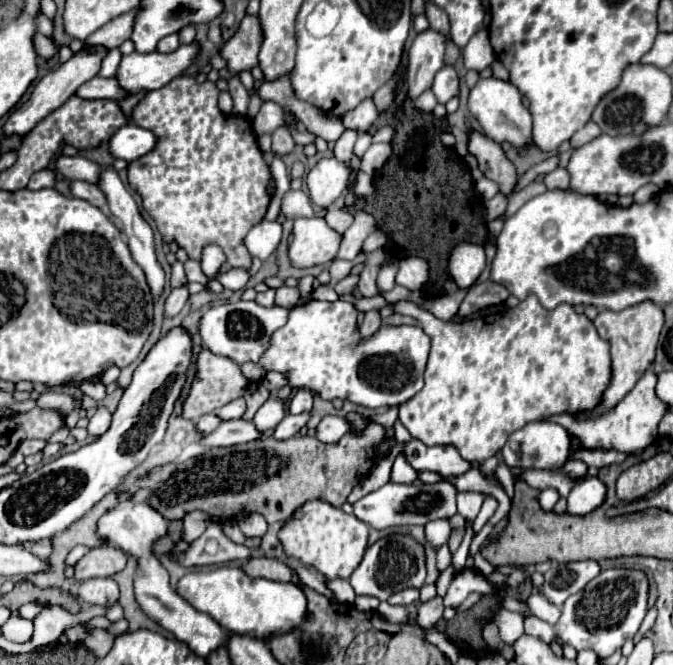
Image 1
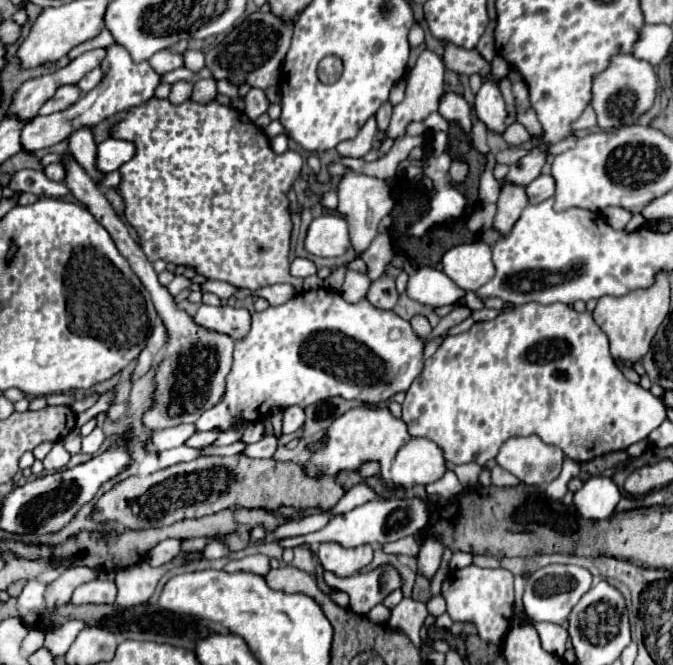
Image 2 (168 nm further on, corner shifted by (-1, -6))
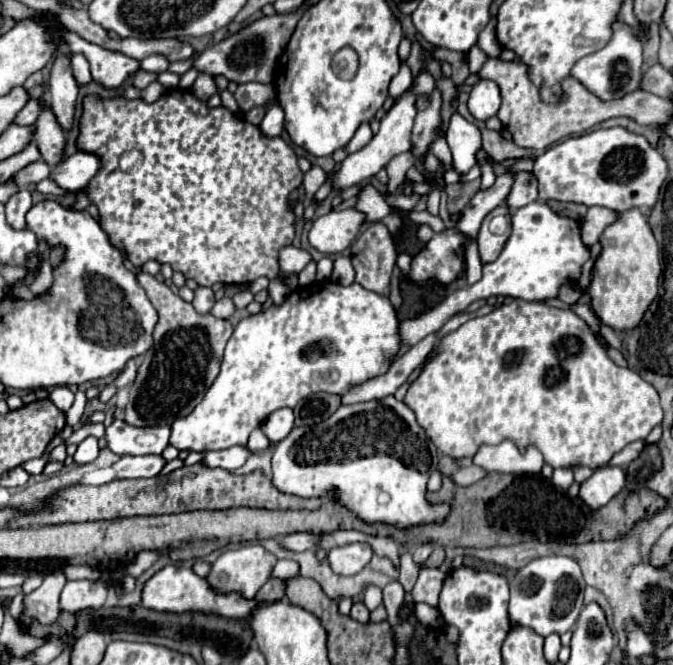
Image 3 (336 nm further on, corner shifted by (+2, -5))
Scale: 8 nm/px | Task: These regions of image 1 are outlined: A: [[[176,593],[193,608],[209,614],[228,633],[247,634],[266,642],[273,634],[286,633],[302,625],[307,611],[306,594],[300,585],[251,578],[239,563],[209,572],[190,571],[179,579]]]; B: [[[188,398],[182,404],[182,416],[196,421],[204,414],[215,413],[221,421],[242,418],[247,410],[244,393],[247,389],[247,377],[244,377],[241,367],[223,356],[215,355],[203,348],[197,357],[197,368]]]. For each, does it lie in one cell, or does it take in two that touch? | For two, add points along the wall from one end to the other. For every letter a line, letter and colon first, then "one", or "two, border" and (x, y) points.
A: one
B: two, border (243, 397), (237, 397), (213, 412)

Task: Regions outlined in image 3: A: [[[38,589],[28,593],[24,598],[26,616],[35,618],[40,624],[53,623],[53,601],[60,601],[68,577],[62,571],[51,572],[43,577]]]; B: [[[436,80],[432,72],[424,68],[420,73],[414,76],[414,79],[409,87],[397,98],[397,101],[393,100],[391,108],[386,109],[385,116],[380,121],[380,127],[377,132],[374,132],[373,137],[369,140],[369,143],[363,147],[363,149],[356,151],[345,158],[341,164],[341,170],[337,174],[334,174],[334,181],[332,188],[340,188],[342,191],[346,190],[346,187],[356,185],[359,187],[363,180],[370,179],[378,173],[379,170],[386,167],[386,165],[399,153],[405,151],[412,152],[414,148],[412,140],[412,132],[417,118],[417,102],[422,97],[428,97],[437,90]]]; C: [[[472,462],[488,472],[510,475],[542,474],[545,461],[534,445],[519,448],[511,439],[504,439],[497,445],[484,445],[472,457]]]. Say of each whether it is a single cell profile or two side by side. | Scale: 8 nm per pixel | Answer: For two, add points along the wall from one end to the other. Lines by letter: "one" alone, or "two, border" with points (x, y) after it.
A: one
B: one
C: one

